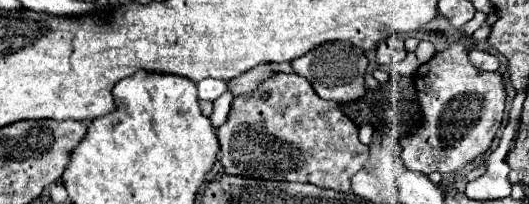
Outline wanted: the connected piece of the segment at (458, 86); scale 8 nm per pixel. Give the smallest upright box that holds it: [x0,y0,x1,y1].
[402,43,506,175]

